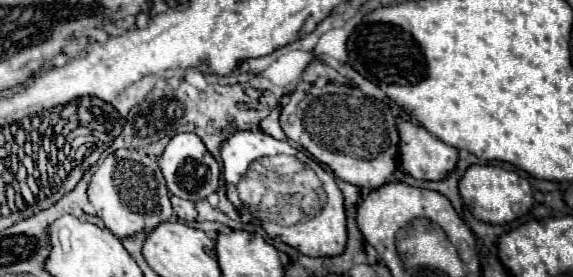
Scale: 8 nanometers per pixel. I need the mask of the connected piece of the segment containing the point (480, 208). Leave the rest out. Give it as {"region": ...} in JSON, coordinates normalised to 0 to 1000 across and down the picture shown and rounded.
{"region":[[[862,596],[817,603],[817,617],[803,646],[799,675],[803,675],[803,711],[813,733],[813,747],[820,755],[820,769],[831,791],[838,791],[845,805],[859,805],[859,812],[894,805],[897,791],[918,776],[932,740],[932,704],[928,704],[928,675],[925,675],[921,646],[901,617],[887,617],[887,610],[862,603]]]}

